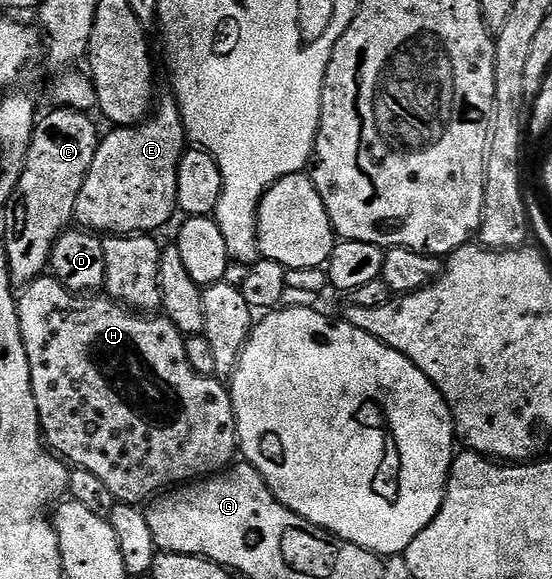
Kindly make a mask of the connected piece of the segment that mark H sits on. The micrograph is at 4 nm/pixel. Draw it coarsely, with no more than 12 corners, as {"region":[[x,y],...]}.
{"region":[[43,274],[45,443],[142,506],[235,463],[229,387],[161,315]]}

